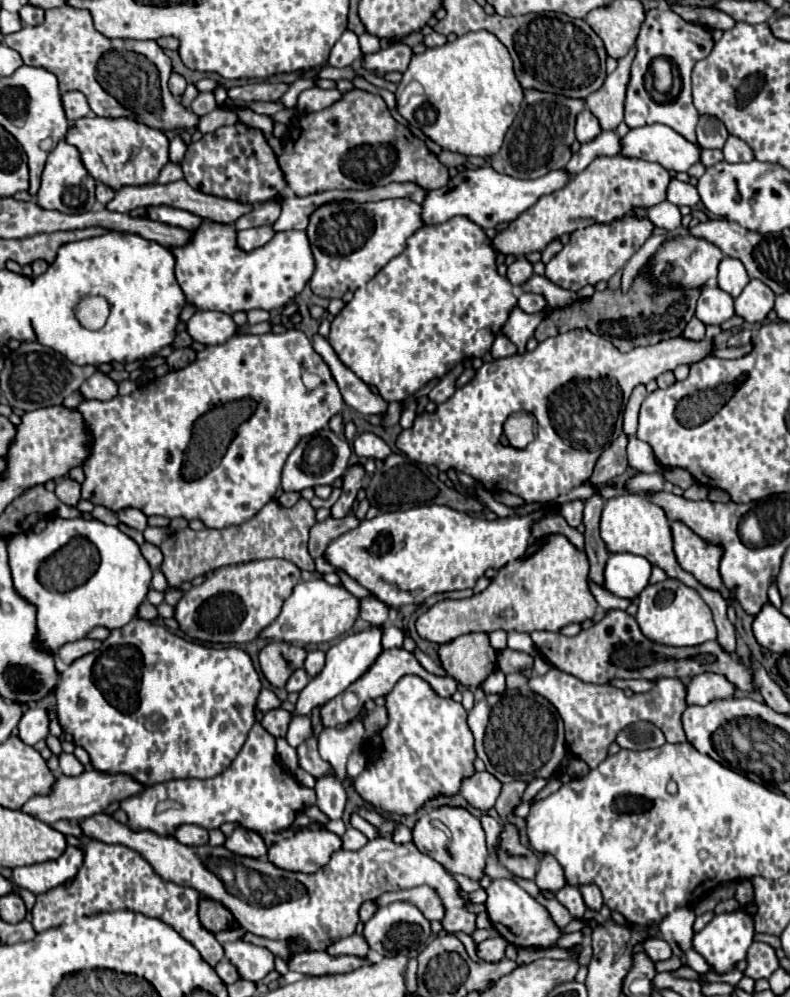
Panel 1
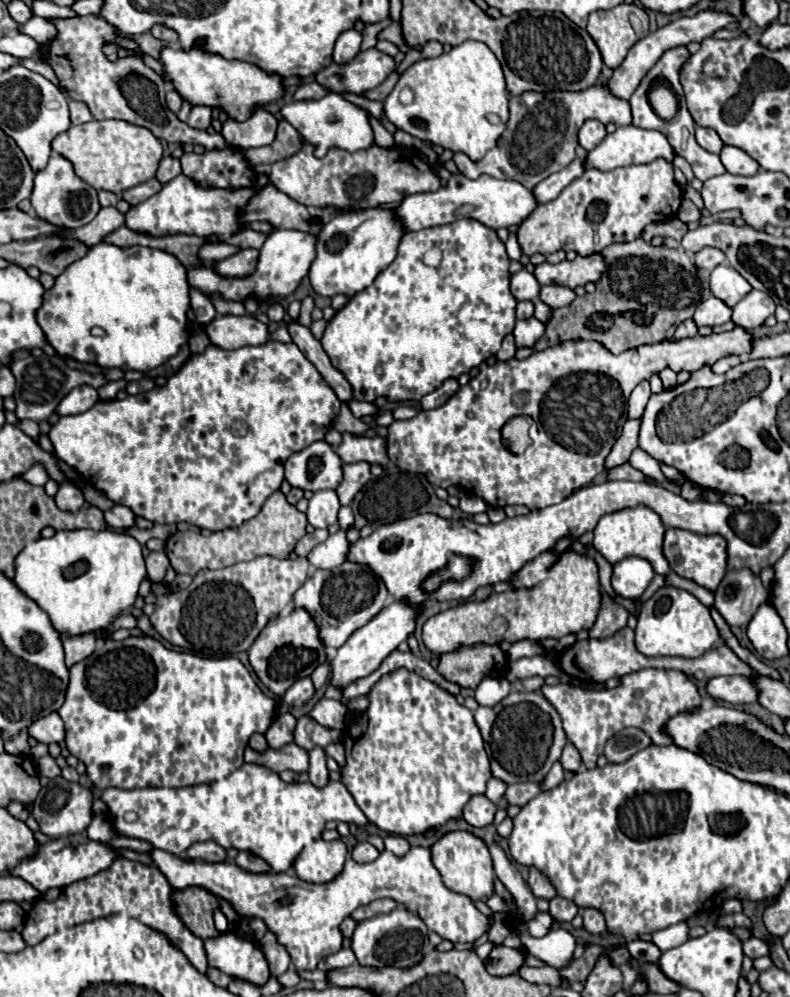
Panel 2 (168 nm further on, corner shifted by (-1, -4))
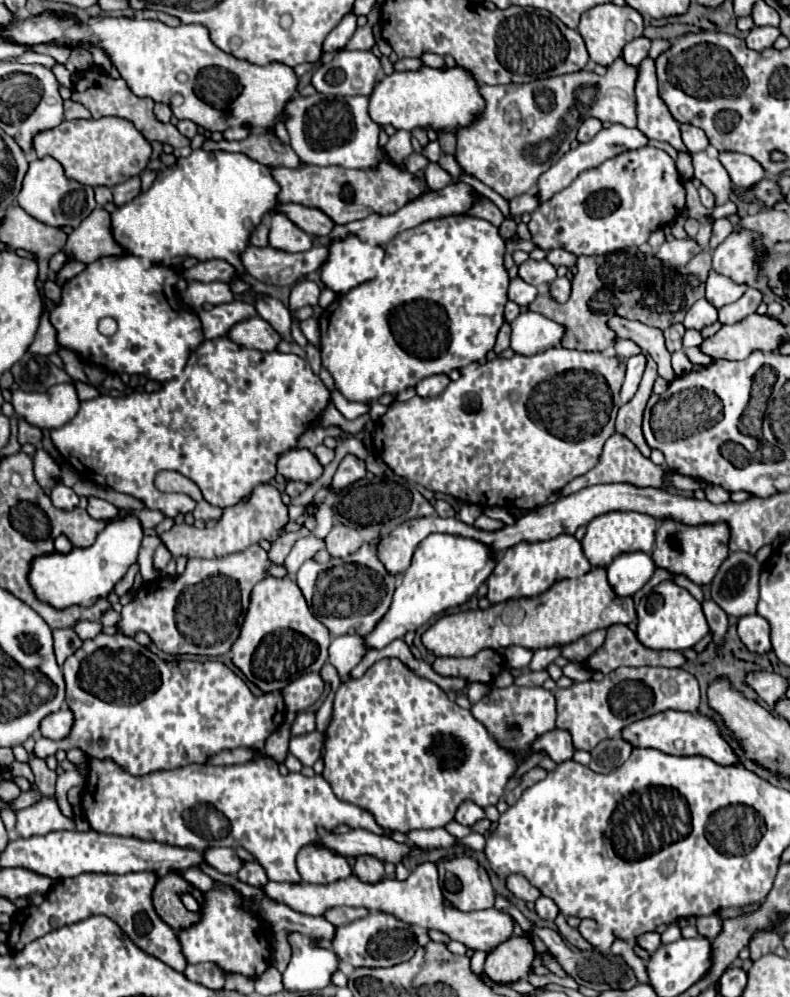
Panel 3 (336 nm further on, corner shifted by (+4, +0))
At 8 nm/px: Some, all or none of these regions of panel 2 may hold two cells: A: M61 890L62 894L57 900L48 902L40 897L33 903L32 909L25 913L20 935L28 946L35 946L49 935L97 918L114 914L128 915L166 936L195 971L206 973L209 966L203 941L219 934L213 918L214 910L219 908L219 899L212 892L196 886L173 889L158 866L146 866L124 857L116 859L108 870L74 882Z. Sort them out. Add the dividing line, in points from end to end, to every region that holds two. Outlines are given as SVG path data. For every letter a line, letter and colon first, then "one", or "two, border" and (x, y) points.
A: two, border (172, 888), (169, 900), (173, 912), (202, 941)

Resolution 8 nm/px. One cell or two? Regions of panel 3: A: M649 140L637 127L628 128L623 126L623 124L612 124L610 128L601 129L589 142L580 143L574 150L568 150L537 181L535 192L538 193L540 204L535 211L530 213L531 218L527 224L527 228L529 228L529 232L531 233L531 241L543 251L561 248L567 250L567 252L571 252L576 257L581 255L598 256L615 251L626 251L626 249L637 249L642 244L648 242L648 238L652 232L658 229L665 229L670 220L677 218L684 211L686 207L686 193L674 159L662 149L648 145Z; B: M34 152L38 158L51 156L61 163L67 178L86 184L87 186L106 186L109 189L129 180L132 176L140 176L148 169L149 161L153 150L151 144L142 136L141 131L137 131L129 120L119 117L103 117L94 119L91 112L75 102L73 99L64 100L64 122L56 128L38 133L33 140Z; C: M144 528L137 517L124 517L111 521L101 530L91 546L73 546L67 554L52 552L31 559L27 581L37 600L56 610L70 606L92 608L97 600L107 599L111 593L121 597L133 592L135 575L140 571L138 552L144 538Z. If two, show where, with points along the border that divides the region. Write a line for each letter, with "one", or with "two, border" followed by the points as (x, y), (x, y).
A: two, border (647, 145), (637, 149), (625, 150), (595, 167), (581, 171), (565, 187), (540, 202)
B: two, border (91, 118), (77, 119), (64, 120)
C: two, border (137, 563), (134, 563), (124, 573), (114, 586), (114, 591)

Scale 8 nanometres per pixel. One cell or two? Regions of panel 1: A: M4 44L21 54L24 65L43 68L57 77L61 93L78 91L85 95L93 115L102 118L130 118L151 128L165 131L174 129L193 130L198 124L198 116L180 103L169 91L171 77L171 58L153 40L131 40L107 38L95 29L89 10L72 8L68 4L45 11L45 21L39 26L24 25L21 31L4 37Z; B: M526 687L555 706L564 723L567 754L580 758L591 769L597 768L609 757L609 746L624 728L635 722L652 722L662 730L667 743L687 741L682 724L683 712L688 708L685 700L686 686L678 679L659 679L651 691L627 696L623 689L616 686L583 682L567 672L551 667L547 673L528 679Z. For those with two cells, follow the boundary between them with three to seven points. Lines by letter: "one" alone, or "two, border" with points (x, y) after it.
A: one
B: one

